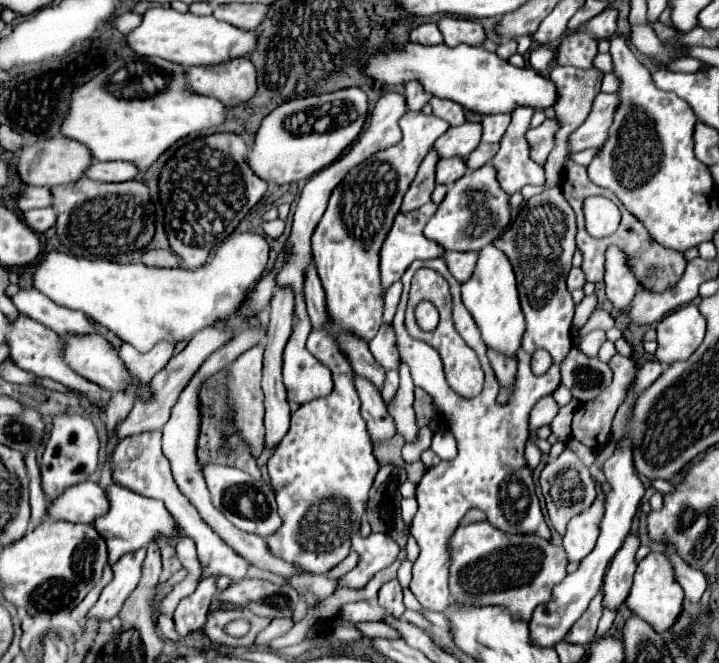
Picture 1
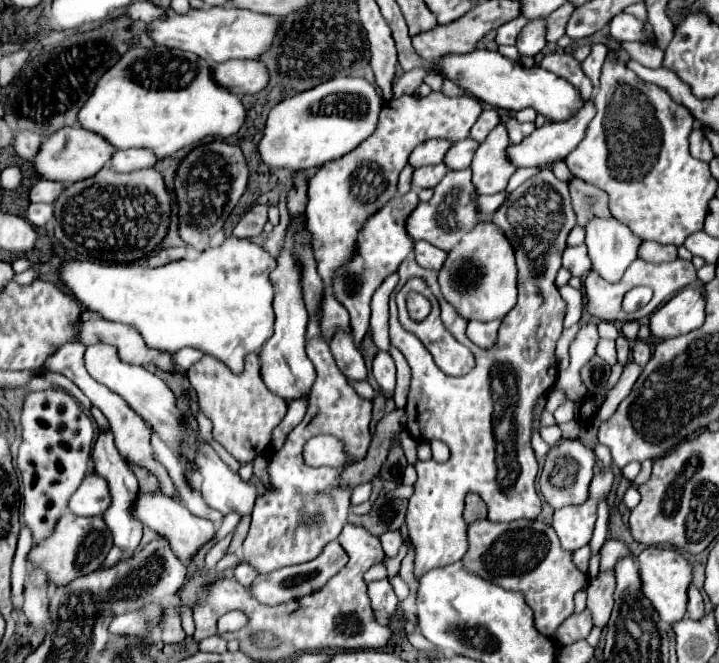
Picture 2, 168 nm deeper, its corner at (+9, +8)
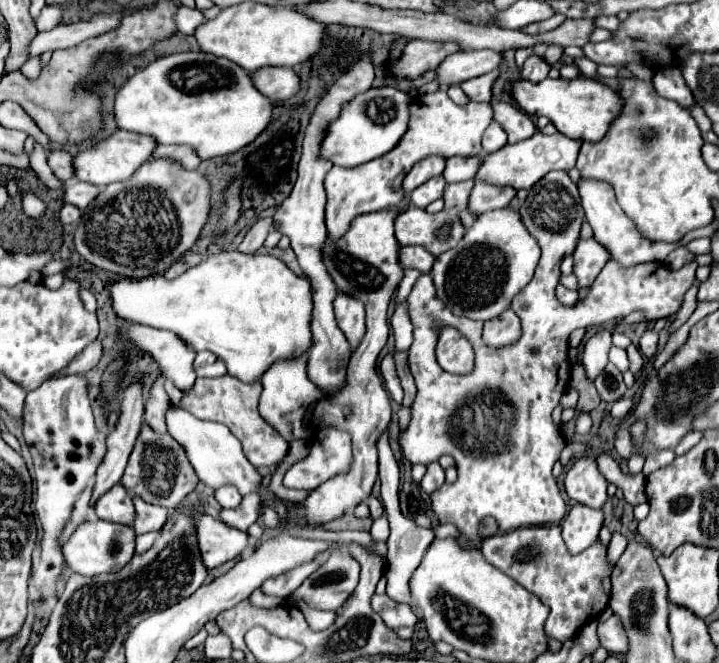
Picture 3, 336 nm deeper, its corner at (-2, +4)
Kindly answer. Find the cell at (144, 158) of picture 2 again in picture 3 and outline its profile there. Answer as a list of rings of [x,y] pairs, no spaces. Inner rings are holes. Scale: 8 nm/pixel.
[[[159,145],[153,157],[173,157],[179,159],[183,167],[191,167],[191,169],[197,169],[201,165],[201,159],[191,145]]]

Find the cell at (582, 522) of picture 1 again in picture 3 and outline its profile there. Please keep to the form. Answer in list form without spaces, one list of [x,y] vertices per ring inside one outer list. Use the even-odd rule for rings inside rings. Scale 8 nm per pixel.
[[[575,503],[567,513],[567,517],[561,521],[563,541],[573,555],[581,553],[599,537],[601,525],[603,513],[599,509]]]

